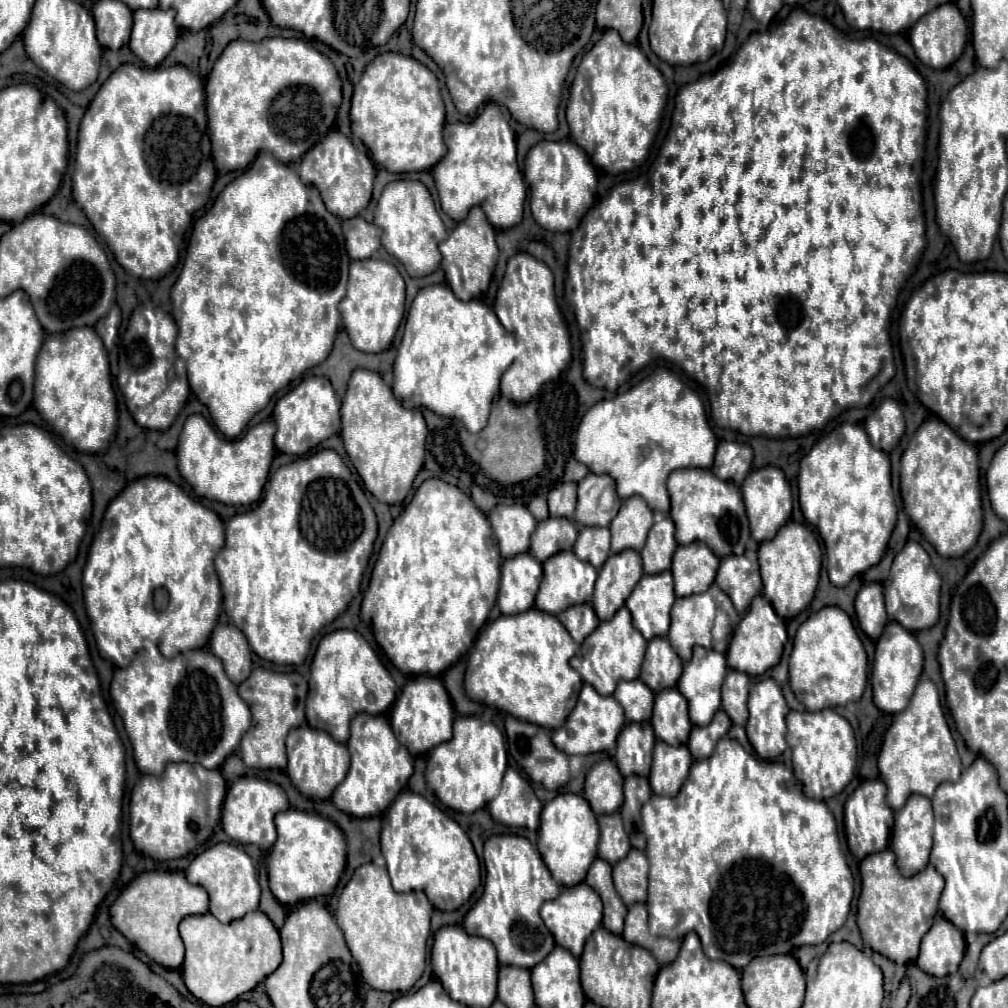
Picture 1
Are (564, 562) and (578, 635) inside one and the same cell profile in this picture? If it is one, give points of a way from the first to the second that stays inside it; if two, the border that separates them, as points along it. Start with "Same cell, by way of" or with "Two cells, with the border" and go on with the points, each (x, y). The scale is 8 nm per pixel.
Two cells, with the border (557, 615), (561, 614), (564, 610), (567, 610), (567, 607), (575, 606), (579, 603), (591, 603)

